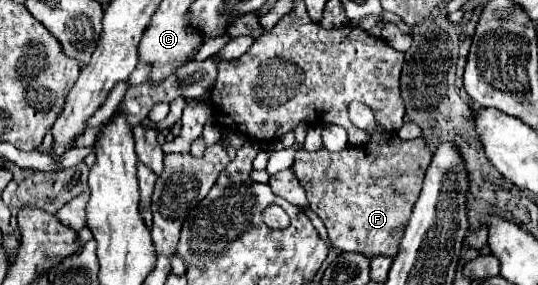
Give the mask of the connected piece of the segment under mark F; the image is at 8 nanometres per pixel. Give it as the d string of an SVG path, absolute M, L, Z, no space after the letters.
M374 126L374 136L364 146L340 152L298 150L292 170L306 190L310 210L326 224L334 248L366 256L394 256L430 160L432 152L422 138L400 140L396 132Z

